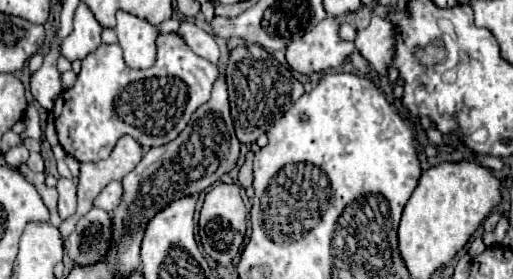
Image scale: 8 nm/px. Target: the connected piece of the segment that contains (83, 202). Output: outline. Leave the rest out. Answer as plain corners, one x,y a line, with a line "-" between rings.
121,136
107,160
81,164
81,174
77,184
77,212
73,218
63,220
63,224
59,226
63,238
67,238
69,232
73,232
75,222
93,208
93,200
97,198
97,194
111,180
123,180
123,176
137,166
141,156
143,156
141,146
131,136

